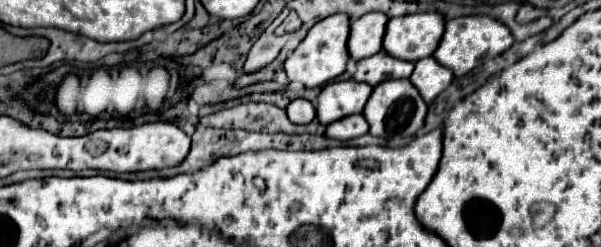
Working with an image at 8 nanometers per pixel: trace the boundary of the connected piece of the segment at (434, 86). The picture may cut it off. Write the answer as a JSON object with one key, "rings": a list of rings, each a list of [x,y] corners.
{"rings":[[[432,55],[418,59],[410,75],[410,81],[416,85],[426,103],[434,101],[434,97],[440,95],[452,83],[452,79],[454,73],[448,67],[442,67]]]}

